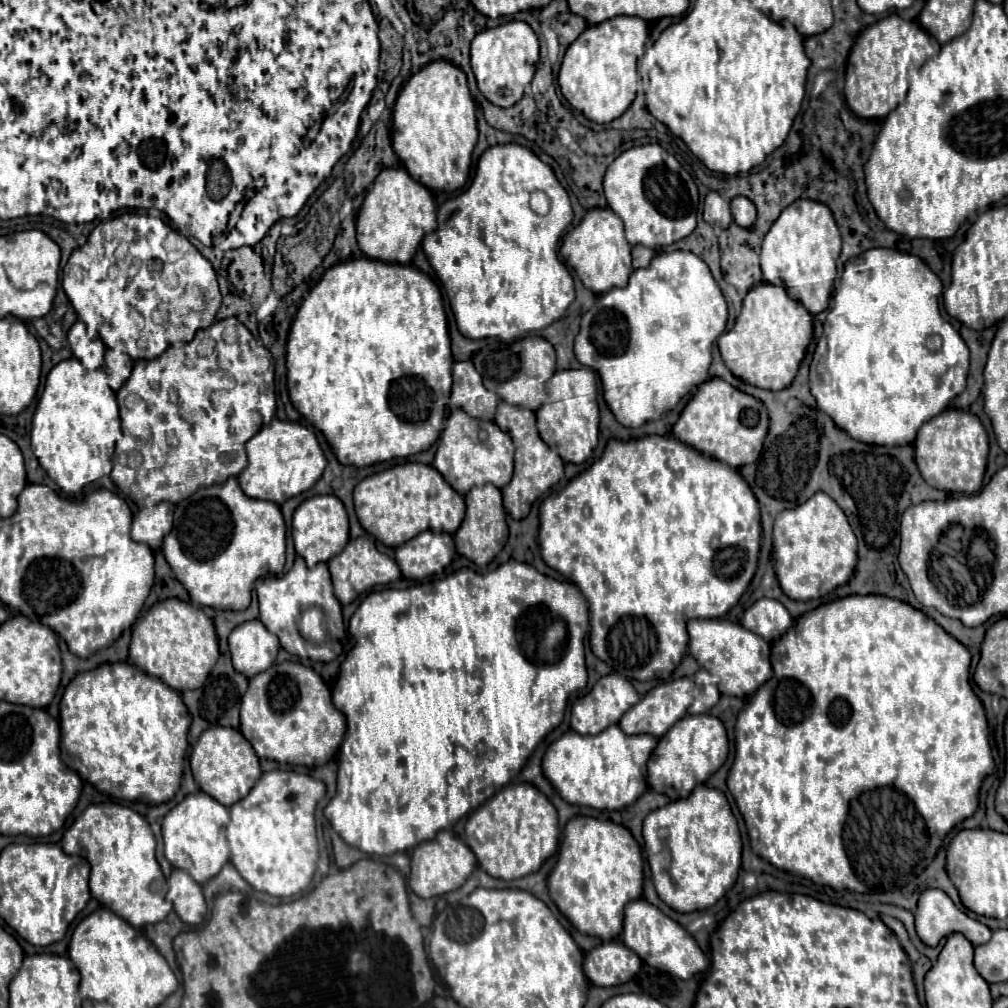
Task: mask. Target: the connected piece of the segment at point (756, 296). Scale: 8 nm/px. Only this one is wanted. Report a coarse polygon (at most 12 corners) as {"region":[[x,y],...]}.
{"region":[[759,283],[717,339],[727,369],[761,389],[795,379],[811,313]]}

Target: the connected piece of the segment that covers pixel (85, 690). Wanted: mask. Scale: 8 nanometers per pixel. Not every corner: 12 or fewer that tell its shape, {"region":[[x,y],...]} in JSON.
{"region":[[135,665],[75,675],[63,763],[113,799],[179,789],[191,715]]}

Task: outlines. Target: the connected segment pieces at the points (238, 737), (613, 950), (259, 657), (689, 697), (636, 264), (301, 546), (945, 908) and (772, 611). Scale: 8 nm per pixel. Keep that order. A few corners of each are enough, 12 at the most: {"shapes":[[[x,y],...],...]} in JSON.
{"shapes":[[[231,727],[201,733],[199,789],[225,807],[261,777],[251,743]],[[607,941],[585,955],[583,971],[597,987],[623,985],[641,959]],[[259,619],[231,631],[235,671],[251,679],[271,667],[279,639]],[[689,677],[657,685],[619,721],[663,737],[693,703]],[[643,245],[633,247],[633,269],[647,267],[655,251]],[[315,495],[293,515],[297,555],[309,567],[349,541],[335,495]],[[925,889],[915,909],[917,937],[937,947],[951,933],[975,947],[991,929],[959,911],[941,889]],[[759,599],[743,627],[777,641],[793,619],[775,599]]]}

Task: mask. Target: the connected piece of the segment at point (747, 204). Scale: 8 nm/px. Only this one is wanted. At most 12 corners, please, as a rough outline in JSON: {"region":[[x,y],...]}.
{"region":[[747,197],[731,201],[737,225],[753,227],[757,211]]}

